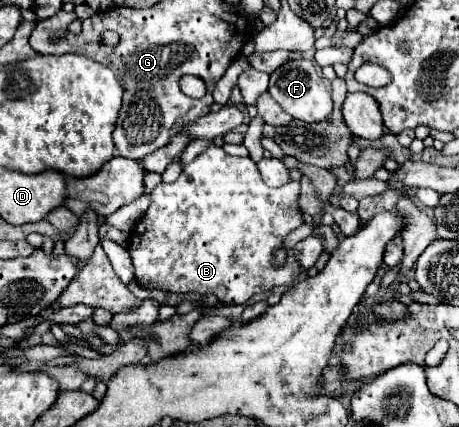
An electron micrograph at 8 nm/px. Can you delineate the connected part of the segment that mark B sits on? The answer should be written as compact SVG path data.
M210 144L172 184L158 184L152 192L152 204L134 226L130 236L130 256L136 268L136 282L146 290L162 290L174 294L214 294L226 304L246 304L254 294L272 290L276 286L292 284L300 266L296 264L294 250L288 252L288 260L282 268L272 264L272 254L284 248L284 238L302 226L302 212L298 206L300 182L288 182L280 188L270 188L262 182L258 166L250 158L236 158L226 154L220 146Z

